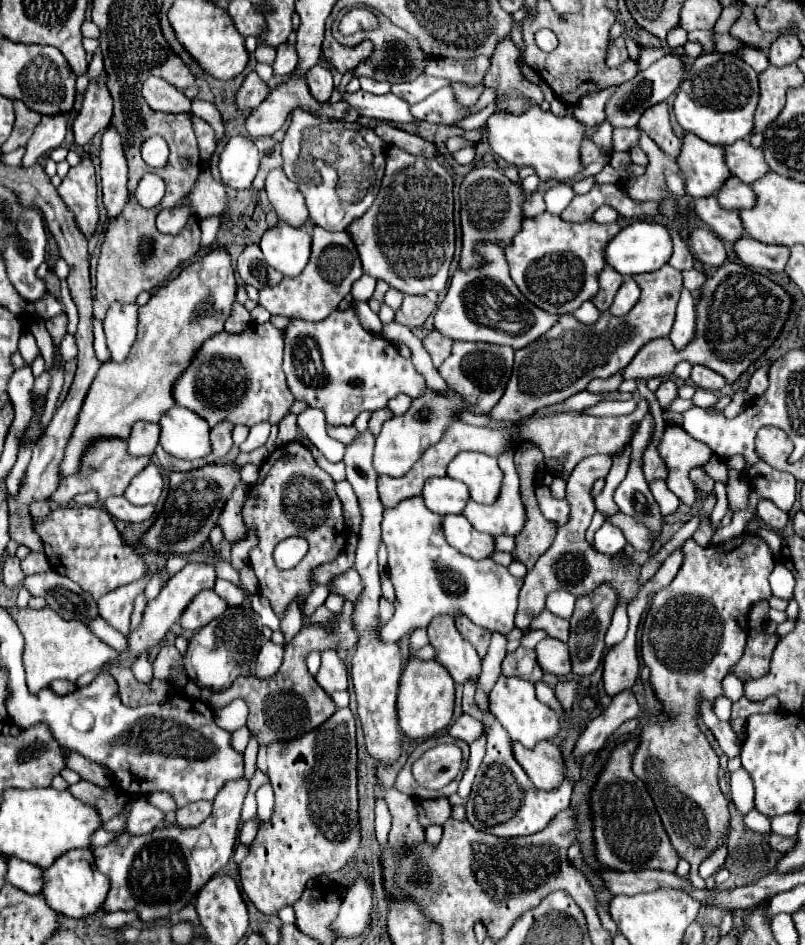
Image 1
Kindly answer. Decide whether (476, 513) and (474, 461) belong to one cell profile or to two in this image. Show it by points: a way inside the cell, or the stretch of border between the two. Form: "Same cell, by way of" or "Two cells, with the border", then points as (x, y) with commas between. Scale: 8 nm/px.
Two cells, with the border (470, 499), (485, 505), (493, 504), (499, 499), (503, 472), (499, 468), (497, 457)

